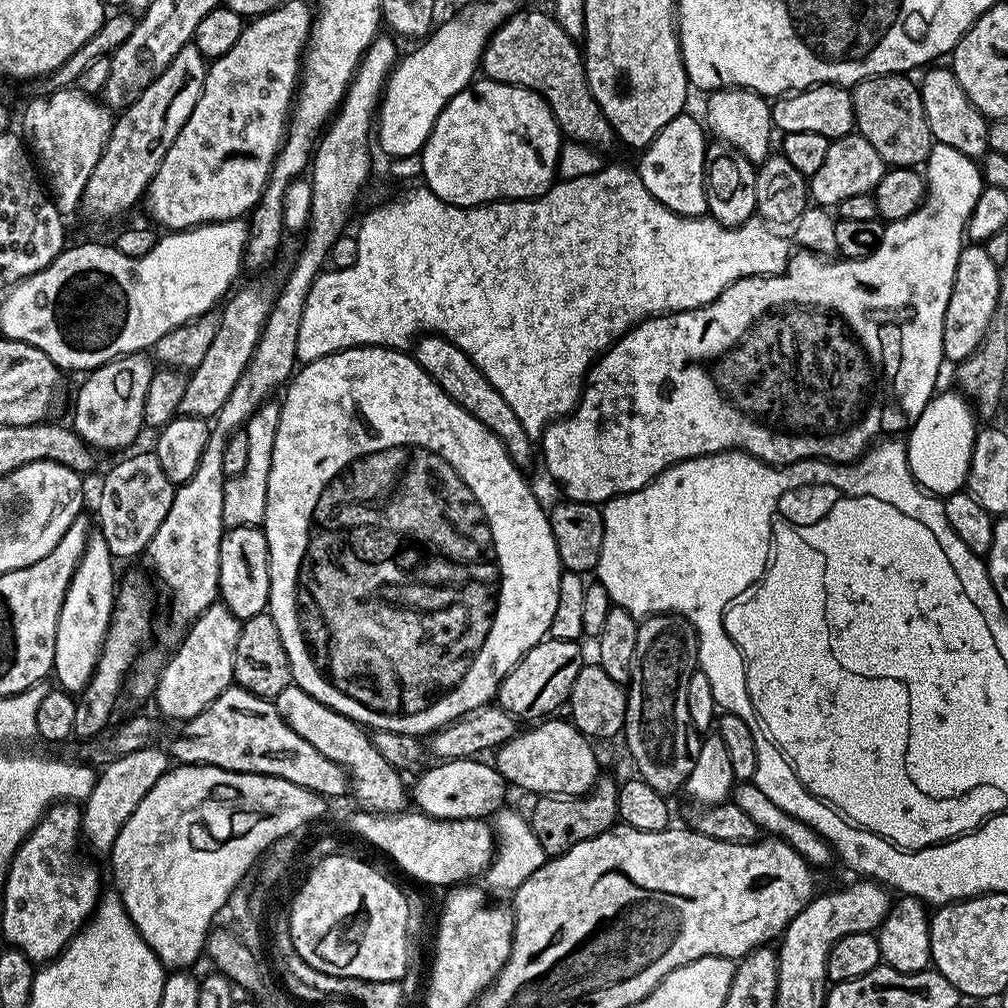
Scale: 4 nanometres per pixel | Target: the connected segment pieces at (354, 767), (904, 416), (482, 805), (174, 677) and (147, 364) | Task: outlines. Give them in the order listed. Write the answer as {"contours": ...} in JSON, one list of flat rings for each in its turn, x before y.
{"contours":[[[295,684,289,685,274,701,278,714,296,734,305,738,323,757,339,765,349,775,350,790,359,807,381,814,398,814,408,802,408,790,399,769,390,766,373,746,367,731,356,721,311,698]],[[933,143,932,152,926,161,926,195,923,204,914,214,901,220,893,220,885,227,884,240,878,250,874,250,874,254,857,260,846,260,829,258,827,255,807,250,796,250,788,257,786,274,747,276,735,280,714,302,685,312,649,316,641,320,635,328,629,328,593,363,586,387,580,393,580,403,577,404,576,411,553,420,544,429,544,435,539,437,538,448,539,451,540,448,544,451,544,464,548,467,549,474,558,483,564,484,563,495,570,500,600,506,614,496,636,492,655,480,661,472,682,460,733,450,748,452,762,462,777,466,817,458,830,460,834,464,850,464,868,451,873,441,881,435,879,432,883,428,888,434,900,434,900,431,903,433,916,423,916,419,937,391,936,379,940,376,940,364,945,363,942,326,946,302,950,302,950,290,954,286,960,252,966,247,968,219,985,187,982,168,977,161,954,150,954,146]],[[480,758,445,760,433,763,433,768,425,767,415,777,416,785,410,788,411,799,416,799,415,807,435,820,484,820,495,817,505,807,504,799,510,793,510,785,495,766,483,764,482,761]],[[222,602,211,604,207,610,183,633,184,641,176,648,176,653,167,657,160,670,160,681,154,693,156,708,172,722,189,720,218,694,233,687,232,671,234,670,234,646,238,642,241,621]],[[131,352,119,356,116,360,106,362,101,368,94,368,83,377,84,385,76,392,76,409,72,412,71,427,88,443,93,450,101,448,104,452,116,452,119,448,131,449,140,436,140,428,145,427,144,407,146,406,146,389,154,371,154,360,144,352]]]}

